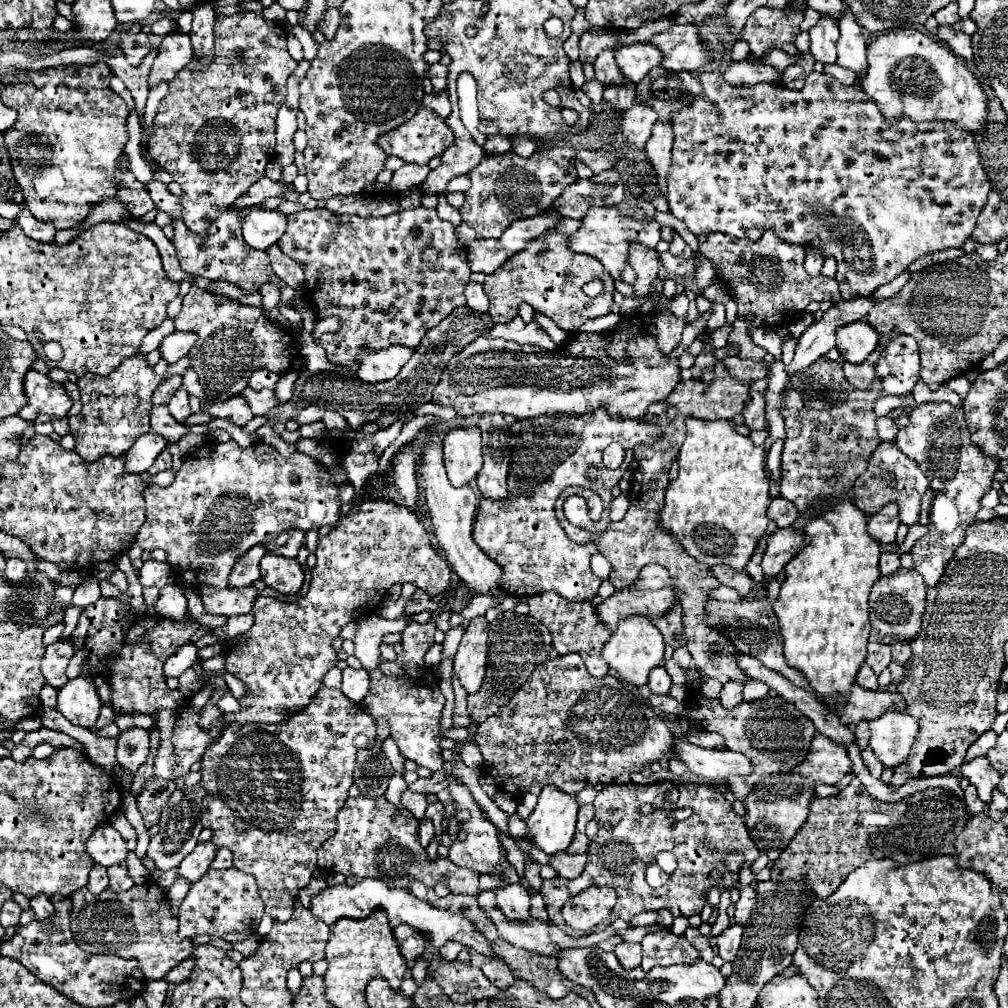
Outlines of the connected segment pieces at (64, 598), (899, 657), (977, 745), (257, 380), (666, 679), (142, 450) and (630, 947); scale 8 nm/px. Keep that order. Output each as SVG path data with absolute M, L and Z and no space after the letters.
M58 585L54 592L54 599L56 602L61 604L70 604L75 587L67 587Z
M897 640L891 644L891 650L893 650L893 660L905 664L911 656L911 648L909 648L909 642L907 640Z
M987 730L983 736L979 736L975 742L973 742L973 746L969 746L969 752L967 752L967 760L973 760L973 758L977 758L977 756L983 756L983 754L987 754L993 746L995 746L995 742L997 742L997 732L993 732L993 730Z
M259 368L259 370L255 370L255 372L251 374L251 378L249 378L249 386L251 386L253 390L275 388L277 380L279 380L279 374L275 374L275 372L269 372L269 370L263 370L263 368Z
M657 666L649 674L649 688L653 694L667 694L671 690L671 676L663 666Z
M147 432L141 438L137 438L133 448L129 448L127 452L127 462L125 462L127 472L137 472L137 474L147 472L165 446L167 440L157 432Z
M621 942L613 954L617 956L617 960L621 962L621 966L625 970L631 970L631 968L637 968L641 964L641 944L633 944L633 942Z

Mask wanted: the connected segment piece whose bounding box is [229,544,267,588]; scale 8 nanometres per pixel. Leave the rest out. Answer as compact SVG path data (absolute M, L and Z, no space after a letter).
M259 544L257 548L251 548L247 554L243 554L229 574L229 588L245 588L253 584L259 578L259 560L265 552L267 550Z

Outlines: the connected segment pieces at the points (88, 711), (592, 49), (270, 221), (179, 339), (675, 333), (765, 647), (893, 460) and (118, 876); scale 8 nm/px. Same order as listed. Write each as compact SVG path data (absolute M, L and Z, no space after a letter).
M89 658L81 662L81 672L77 678L69 680L57 696L57 710L77 726L93 728L103 702L95 688L93 664Z
M605 32L605 34L581 34L581 40L579 40L579 62L593 62L597 58L597 54L603 50L603 48L615 48L617 46L617 36L613 32Z
M255 208L245 216L243 238L251 248L267 250L287 230L287 214L269 208Z
M173 332L173 334L169 334L169 336L161 342L159 352L161 352L161 356L163 356L169 364L173 364L173 362L177 362L177 360L181 360L183 356L189 354L189 350L195 346L197 338L199 338L199 336L193 334L193 332Z
M669 308L667 310L661 310L655 314L655 324L659 328L659 336L657 336L657 342L659 342L659 348L661 352L667 356L681 340L681 334L683 334L683 328L685 328L685 322L679 320Z
M755 586L751 590L751 594L747 596L747 600L743 600L743 602L707 600L705 608L709 612L709 624L719 626L719 628L727 628L725 634L731 638L731 642L735 642L737 650L761 660L769 670L775 670L775 672L783 674L795 686L799 686L803 690L809 690L809 694L817 696L817 692L813 692L809 688L809 680L805 680L805 676L801 672L797 672L797 668L789 668L789 664L787 664L787 660L783 656L783 640L781 640L781 630L779 630L777 616L773 614L773 610L771 610L771 606L767 602L767 594L761 592L759 586Z
M881 442L877 446L877 450L871 454L867 470L855 480L853 484L853 498L859 510L863 510L865 514L873 514L877 512L881 506L885 506L887 502L897 502L899 504L899 518L901 522L911 528L919 524L919 512L921 512L921 498L925 496L929 488L929 480L927 476L921 472L921 468L917 468L917 462L909 460L901 450L895 448L893 442Z
M125 862L107 868L107 872L109 872L109 888L113 892L125 892L125 890L133 888L133 880L129 878L129 874L125 870Z

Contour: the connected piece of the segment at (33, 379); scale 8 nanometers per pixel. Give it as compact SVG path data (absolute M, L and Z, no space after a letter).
M29 368L25 374L25 396L27 404L19 410L17 416L23 420L35 420L39 414L65 416L73 404L71 396L57 382L51 382L45 374Z

